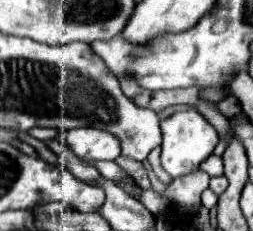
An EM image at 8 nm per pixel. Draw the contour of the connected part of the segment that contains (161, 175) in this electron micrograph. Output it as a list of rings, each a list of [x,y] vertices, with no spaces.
[[[158,146],[154,148],[148,155],[147,160],[150,163],[154,173],[158,177],[158,179],[164,184],[168,185],[170,181],[172,181],[172,177],[170,175],[166,175],[166,172],[162,169],[161,163],[160,163],[160,153],[161,153],[161,147]]]

